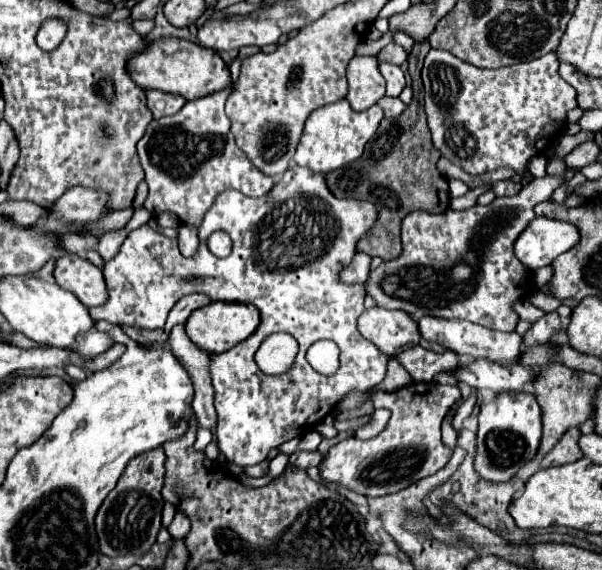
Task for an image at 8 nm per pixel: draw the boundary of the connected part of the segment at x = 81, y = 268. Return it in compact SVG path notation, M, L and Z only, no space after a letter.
M64 253L58 257L54 277L56 283L62 289L74 293L84 307L98 307L108 301L102 269L92 265L88 259L82 259L80 255Z

